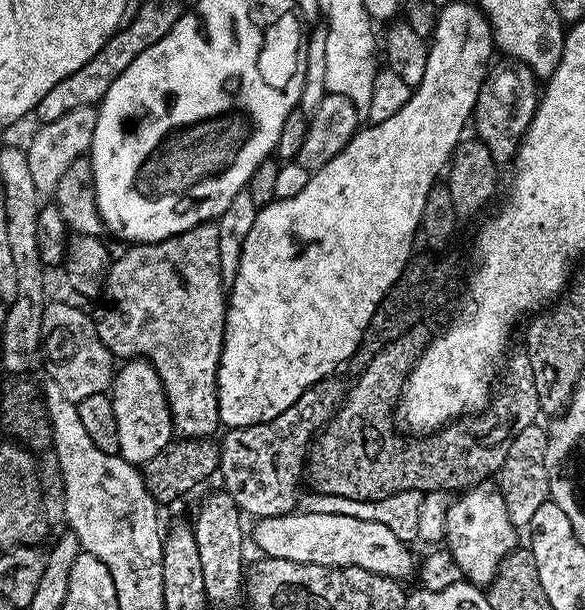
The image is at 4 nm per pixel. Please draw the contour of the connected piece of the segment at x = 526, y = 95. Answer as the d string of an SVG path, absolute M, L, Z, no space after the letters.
M505 62L492 69L481 84L477 105L471 117L472 127L477 127L476 139L482 140L491 150L491 158L498 162L512 161L517 155L529 123L539 103L539 82L525 64Z

